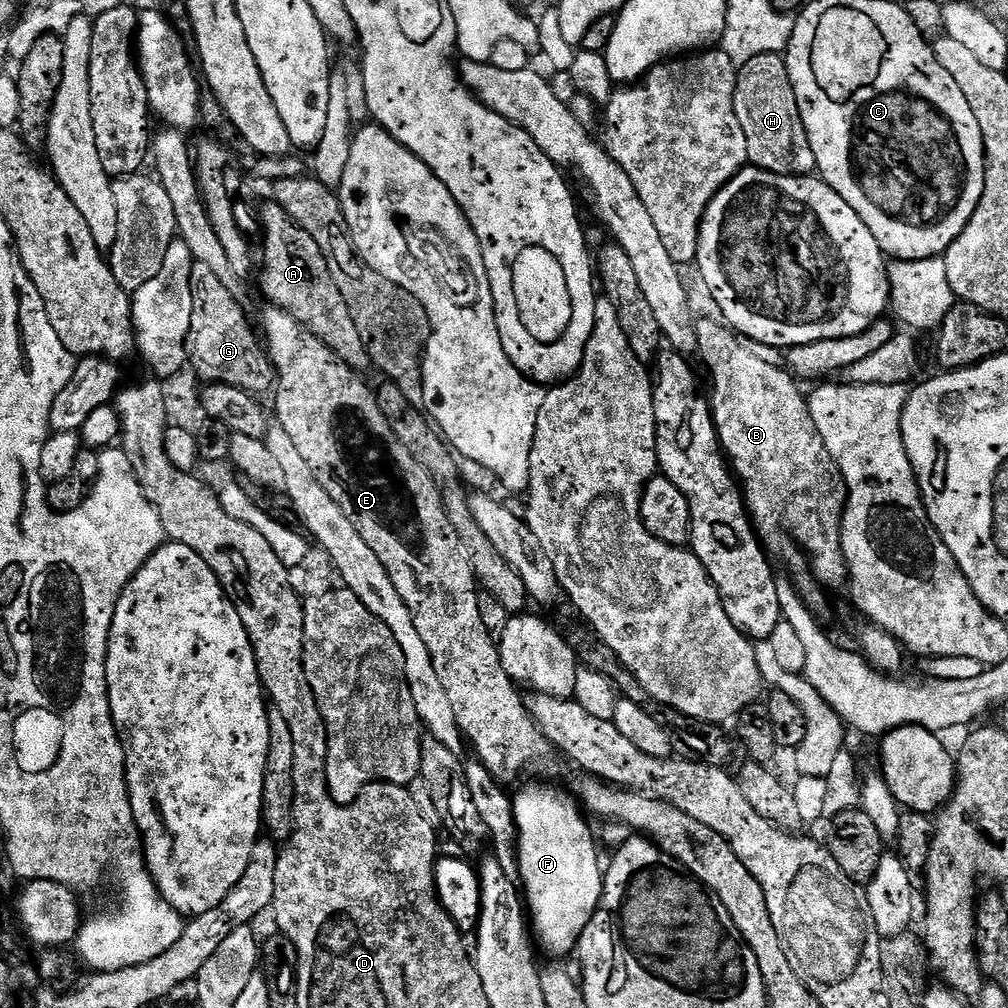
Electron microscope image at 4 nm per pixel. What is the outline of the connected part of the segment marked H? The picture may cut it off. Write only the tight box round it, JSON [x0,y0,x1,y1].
[734,52,816,176]

